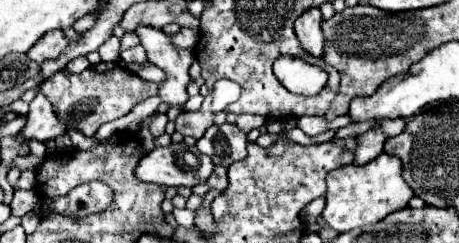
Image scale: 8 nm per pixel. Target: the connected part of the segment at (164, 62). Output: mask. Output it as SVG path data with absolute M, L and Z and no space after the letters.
M140 26L136 34L140 36L140 42L148 54L148 62L166 74L166 80L158 84L158 96L168 106L184 110L184 104L188 102L186 86L190 84L188 68L196 60L196 52L192 48L176 50L172 42L168 42L168 34L158 28Z

